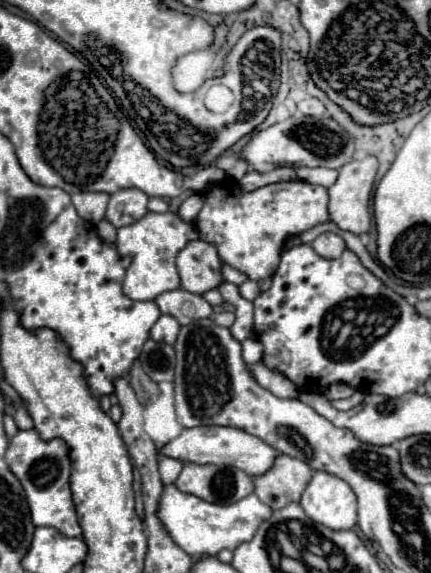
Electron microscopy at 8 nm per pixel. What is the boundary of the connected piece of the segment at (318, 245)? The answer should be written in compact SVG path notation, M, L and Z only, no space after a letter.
M324 232L320 234L314 242L312 242L312 248L318 256L322 258L328 258L328 260L334 260L334 258L340 258L342 252L346 250L346 242L334 234L334 232Z

